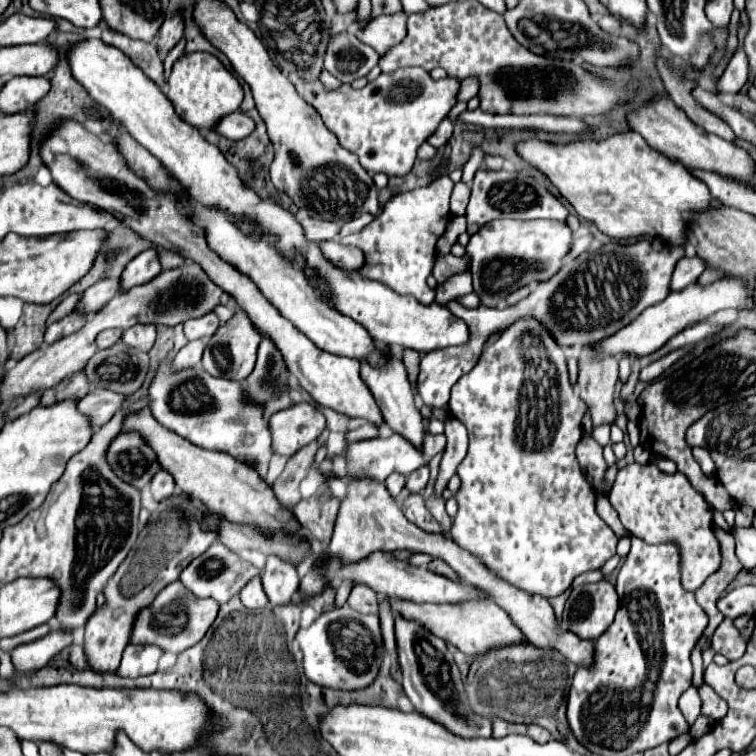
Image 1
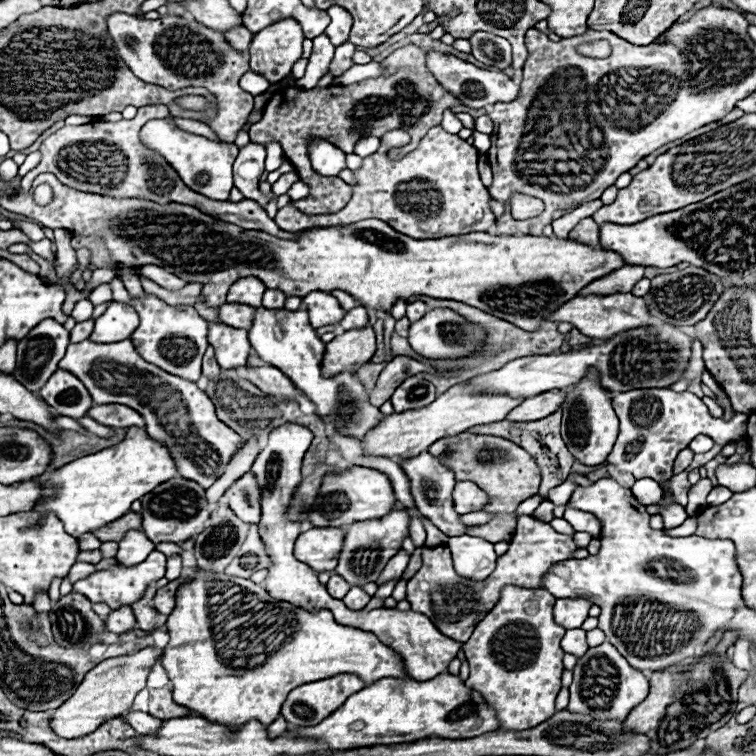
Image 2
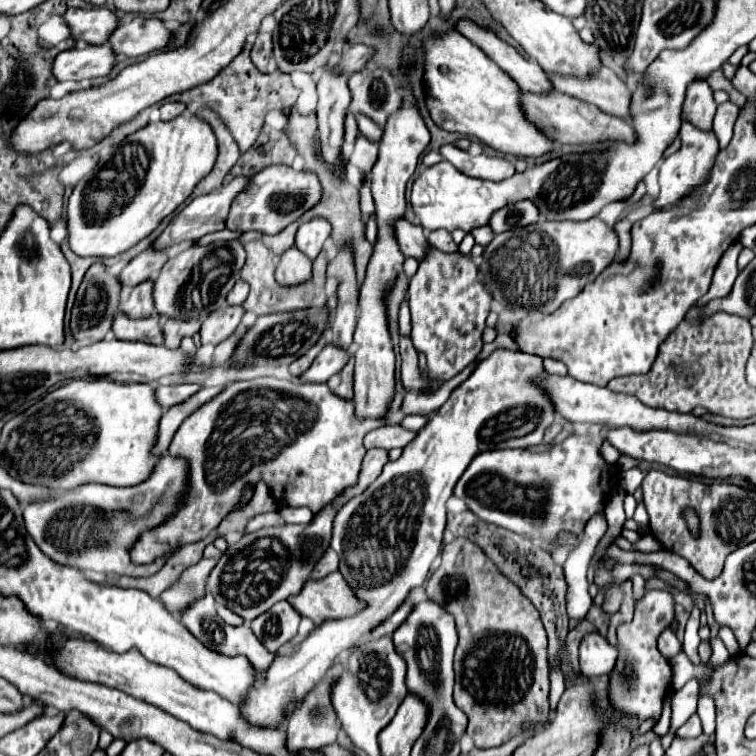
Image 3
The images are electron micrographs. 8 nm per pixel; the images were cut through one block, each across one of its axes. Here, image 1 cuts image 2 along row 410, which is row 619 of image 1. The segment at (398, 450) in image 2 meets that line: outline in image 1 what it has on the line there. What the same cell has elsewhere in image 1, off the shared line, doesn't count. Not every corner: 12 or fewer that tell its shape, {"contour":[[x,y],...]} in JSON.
{"contour":[[490,598],[462,604],[390,600],[394,614],[468,656],[524,634]]}

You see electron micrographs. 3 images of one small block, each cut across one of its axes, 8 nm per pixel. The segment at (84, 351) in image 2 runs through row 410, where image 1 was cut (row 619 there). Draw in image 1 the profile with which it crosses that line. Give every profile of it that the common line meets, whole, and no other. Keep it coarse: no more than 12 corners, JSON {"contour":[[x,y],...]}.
{"contour":[[180,580],[138,614],[134,644],[180,654],[202,640],[220,606]]}

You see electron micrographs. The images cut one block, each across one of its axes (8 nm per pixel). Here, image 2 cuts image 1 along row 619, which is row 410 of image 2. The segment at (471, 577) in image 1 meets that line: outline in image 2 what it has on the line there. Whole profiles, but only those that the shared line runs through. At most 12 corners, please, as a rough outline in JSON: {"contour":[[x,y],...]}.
{"contour":[[560,392],[530,396],[506,420],[534,422],[564,402]]}

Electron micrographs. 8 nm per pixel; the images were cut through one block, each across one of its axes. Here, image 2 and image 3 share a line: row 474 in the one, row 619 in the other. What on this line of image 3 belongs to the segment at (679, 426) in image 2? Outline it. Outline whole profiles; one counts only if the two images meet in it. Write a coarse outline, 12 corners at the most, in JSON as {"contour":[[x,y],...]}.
{"contour":[[650,590],[618,628],[616,710],[660,718],[672,666],[656,638],[674,598]]}

